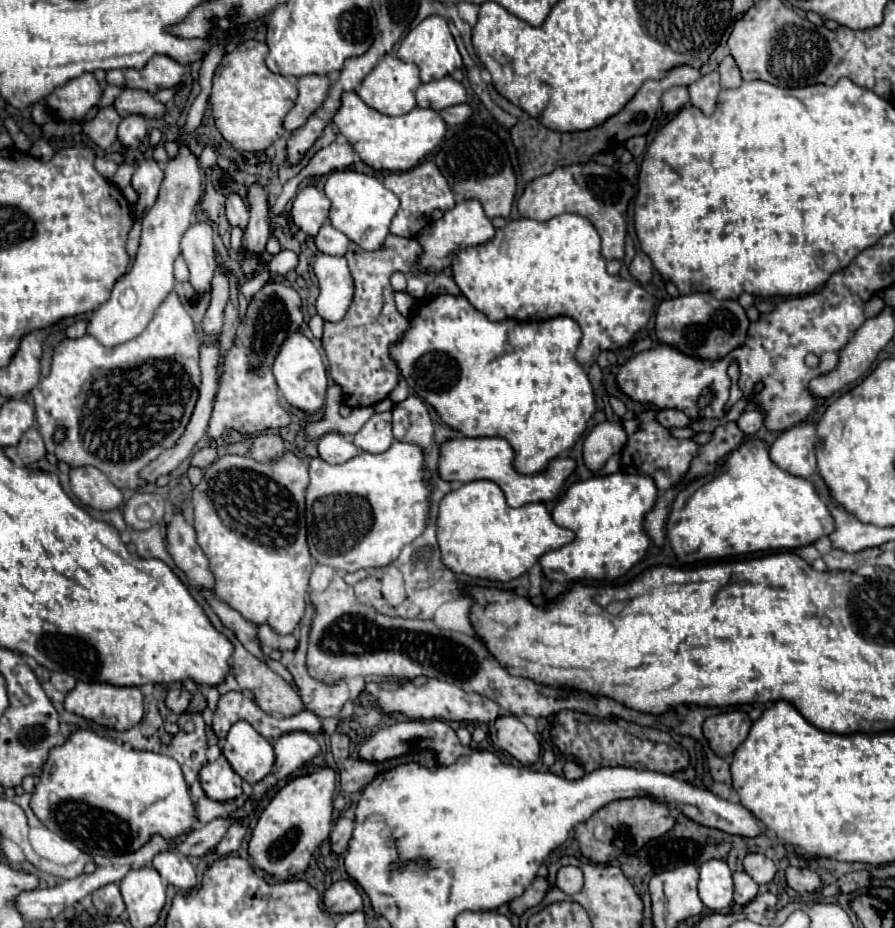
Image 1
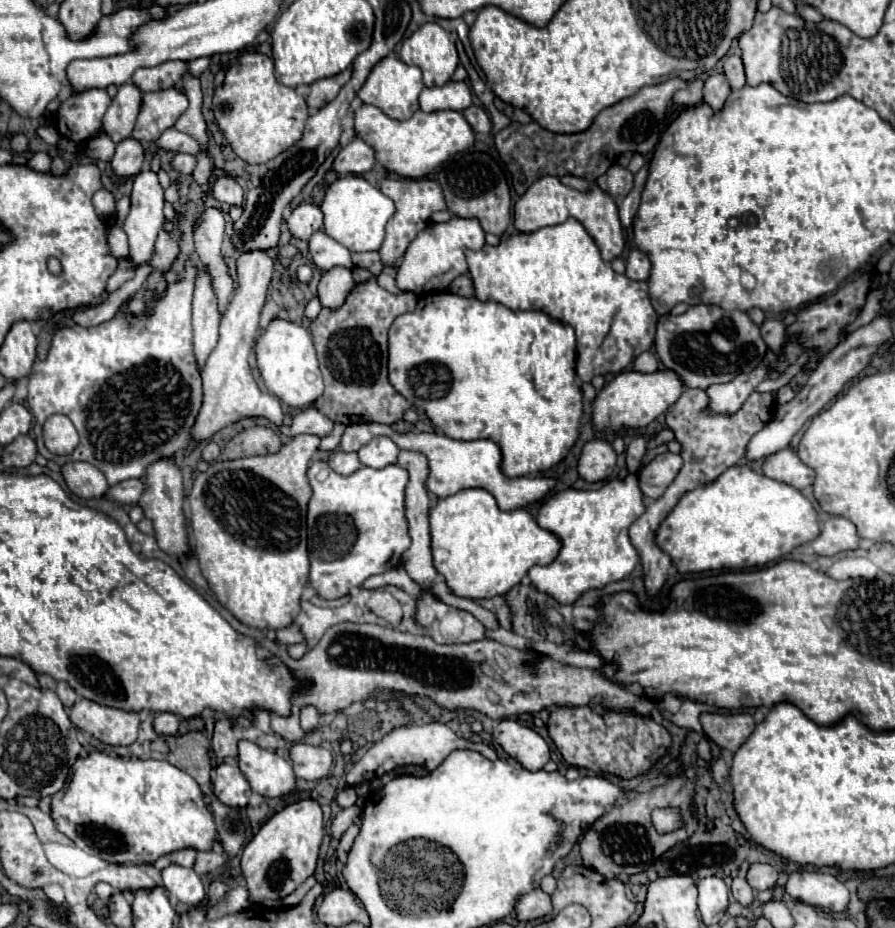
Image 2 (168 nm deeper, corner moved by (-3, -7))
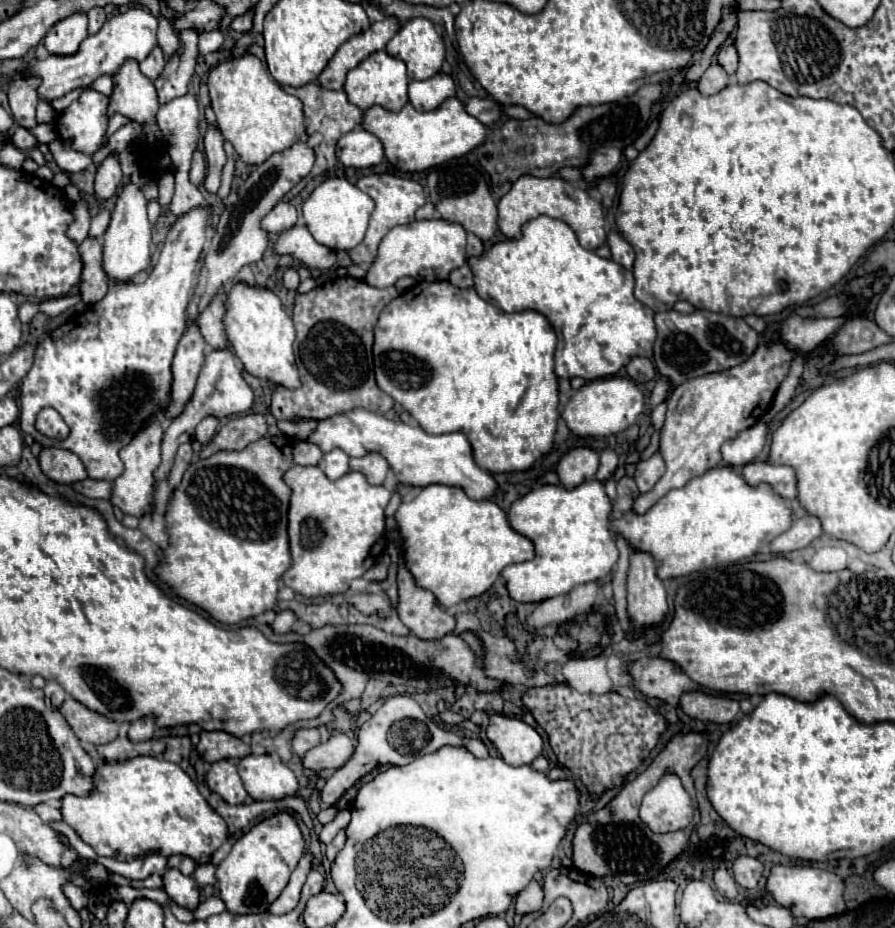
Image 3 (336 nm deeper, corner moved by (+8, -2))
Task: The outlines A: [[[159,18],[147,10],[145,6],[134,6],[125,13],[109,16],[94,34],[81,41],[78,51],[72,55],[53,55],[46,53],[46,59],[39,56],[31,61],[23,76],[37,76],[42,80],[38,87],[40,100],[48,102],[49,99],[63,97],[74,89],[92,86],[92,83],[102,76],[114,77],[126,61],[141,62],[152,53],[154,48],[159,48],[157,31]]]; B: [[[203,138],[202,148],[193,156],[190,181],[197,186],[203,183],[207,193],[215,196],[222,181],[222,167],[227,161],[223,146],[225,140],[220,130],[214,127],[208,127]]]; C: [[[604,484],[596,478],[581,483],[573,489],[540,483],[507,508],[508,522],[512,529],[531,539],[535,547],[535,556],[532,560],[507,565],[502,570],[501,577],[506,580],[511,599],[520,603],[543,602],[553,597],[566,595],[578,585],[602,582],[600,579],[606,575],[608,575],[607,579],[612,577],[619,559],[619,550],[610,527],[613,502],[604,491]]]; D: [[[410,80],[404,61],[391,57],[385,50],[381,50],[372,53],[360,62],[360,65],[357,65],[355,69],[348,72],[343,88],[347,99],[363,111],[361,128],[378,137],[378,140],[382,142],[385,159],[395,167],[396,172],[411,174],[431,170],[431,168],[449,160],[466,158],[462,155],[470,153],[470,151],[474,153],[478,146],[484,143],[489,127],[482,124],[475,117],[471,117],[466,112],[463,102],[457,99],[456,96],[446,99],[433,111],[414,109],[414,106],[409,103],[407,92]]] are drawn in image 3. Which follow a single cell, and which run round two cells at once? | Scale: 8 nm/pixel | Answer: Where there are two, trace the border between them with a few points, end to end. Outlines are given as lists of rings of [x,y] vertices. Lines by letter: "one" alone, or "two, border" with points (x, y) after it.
A: one
B: two, border (201, 148), (206, 168), (203, 182)
C: one
D: two, border (408, 103), (397, 111), (374, 104), (363, 112)

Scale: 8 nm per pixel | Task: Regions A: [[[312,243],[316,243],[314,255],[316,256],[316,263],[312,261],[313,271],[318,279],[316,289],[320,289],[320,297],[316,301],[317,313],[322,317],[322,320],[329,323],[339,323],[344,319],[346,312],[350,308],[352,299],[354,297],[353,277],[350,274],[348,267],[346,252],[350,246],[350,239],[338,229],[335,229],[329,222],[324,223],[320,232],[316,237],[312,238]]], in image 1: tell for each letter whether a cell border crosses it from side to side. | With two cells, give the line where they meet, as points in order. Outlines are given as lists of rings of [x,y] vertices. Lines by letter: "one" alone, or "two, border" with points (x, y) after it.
A: two, border (316, 252), (321, 251), (344, 256)

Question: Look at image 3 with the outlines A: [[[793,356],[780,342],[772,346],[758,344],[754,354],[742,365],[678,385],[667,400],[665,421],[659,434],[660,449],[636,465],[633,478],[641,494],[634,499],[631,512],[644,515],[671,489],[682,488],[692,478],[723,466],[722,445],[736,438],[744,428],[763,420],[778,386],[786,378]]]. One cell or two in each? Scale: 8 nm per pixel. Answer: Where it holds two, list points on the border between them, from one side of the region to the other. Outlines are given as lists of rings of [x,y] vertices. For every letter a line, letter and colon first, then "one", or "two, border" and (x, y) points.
A: two, border (659, 449), (664, 461), (664, 471), (657, 481), (641, 494)

